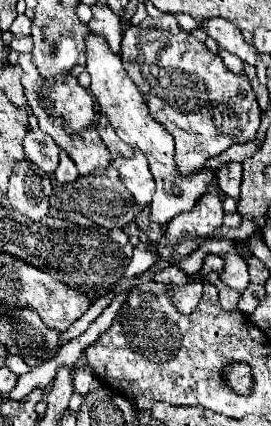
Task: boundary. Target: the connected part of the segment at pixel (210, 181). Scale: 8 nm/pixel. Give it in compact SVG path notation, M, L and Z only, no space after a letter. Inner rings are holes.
M90 33L86 37L86 47L88 47L88 51L86 51L88 53L86 71L90 73L90 79L92 79L90 91L96 97L98 105L100 105L100 111L108 115L108 119L110 119L112 127L116 129L118 137L124 143L128 143L130 147L138 147L150 163L150 171L152 171L154 181L156 181L156 193L154 193L152 203L150 203L150 209L152 209L150 219L154 223L168 223L178 213L192 211L196 207L198 199L202 195L206 195L210 189L214 189L220 195L220 199L224 199L226 195L222 193L214 171L204 169L204 167L198 169L196 173L190 173L190 175L182 175L178 171L178 165L174 161L174 139L170 137L170 133L166 133L166 129L162 129L162 125L158 125L150 117L144 97L140 95L138 87L132 85L132 81L128 79L128 75L122 67L120 55L110 51L106 39Z

